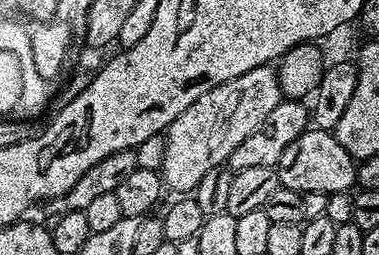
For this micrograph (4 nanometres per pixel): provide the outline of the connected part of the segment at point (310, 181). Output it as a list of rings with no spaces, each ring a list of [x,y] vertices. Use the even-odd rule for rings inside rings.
[[[316,128],[304,130],[298,138],[291,140],[291,144],[283,148],[283,154],[279,156],[275,167],[278,183],[302,196],[332,196],[341,194],[344,190],[352,191],[357,181],[357,168],[358,163],[347,152],[347,148],[339,144],[336,133]]]

